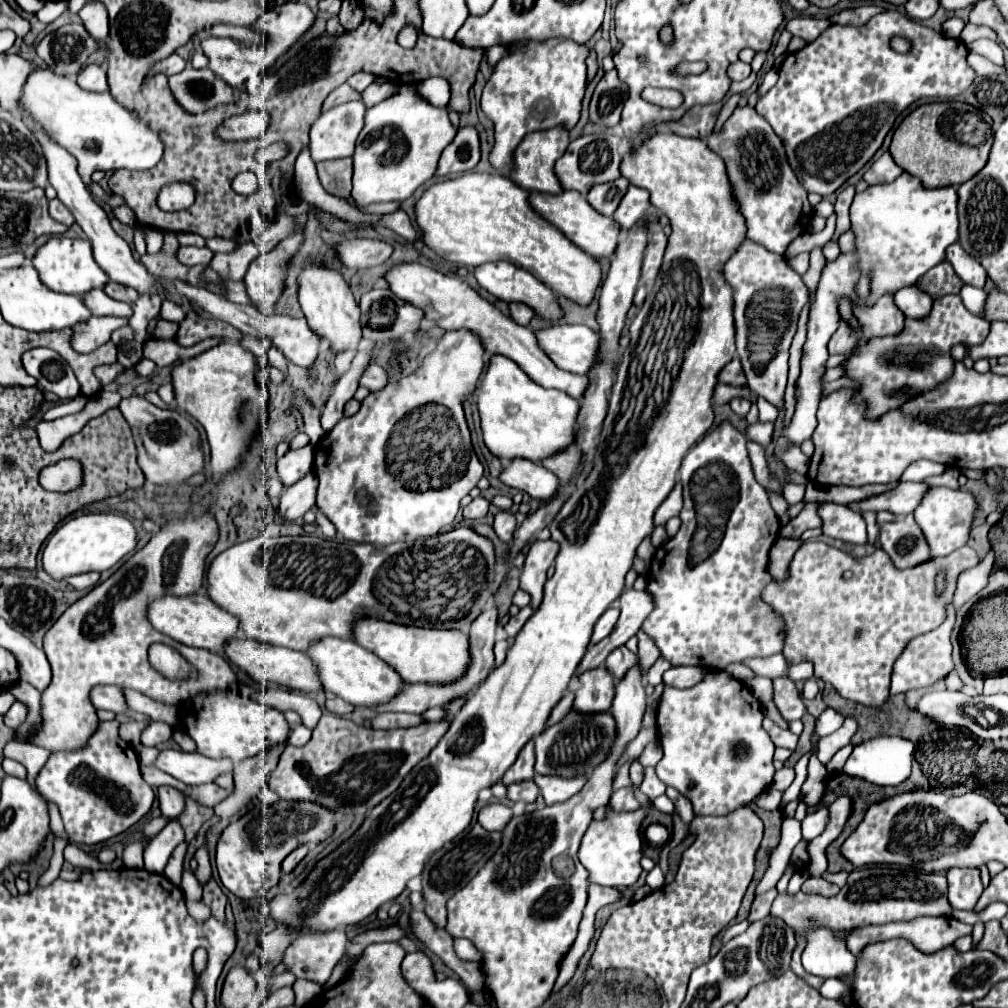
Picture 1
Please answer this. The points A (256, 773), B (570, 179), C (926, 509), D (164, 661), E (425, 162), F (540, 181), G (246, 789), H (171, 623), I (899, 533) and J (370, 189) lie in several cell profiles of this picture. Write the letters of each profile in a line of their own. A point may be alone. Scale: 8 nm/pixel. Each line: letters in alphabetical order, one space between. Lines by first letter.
A G
B
C
D
E J
F
H
I

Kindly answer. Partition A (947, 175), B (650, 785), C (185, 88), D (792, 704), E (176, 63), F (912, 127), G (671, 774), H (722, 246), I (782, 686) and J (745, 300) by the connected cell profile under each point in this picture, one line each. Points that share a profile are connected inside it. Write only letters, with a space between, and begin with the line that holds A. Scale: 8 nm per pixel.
A F
B
C
D I
E
G
H
J

